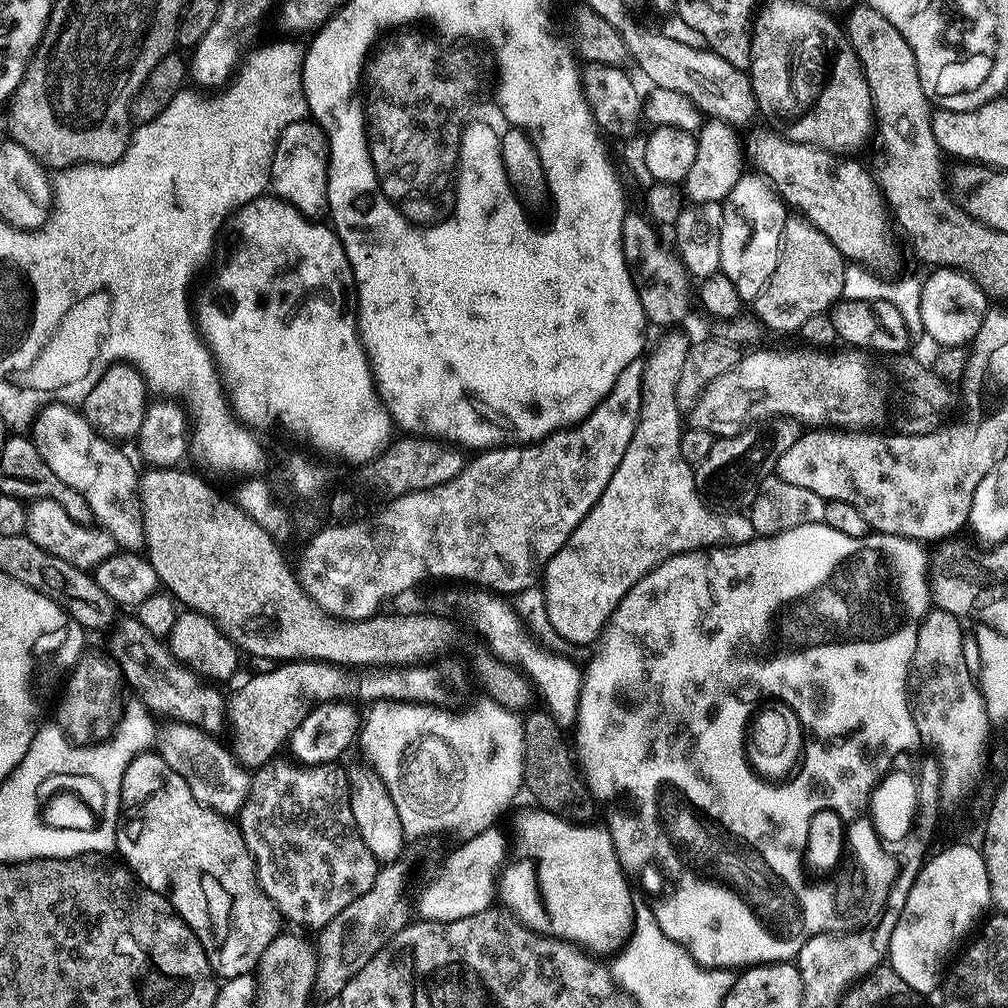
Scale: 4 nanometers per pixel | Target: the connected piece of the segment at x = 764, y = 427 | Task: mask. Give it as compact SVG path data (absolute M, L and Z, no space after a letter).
M777 416L745 426L733 436L713 439L710 454L706 454L702 463L694 468L697 488L713 505L728 510L747 509L759 494L762 481L775 473L778 458L782 458L782 454L794 446L801 431L800 420L791 416Z

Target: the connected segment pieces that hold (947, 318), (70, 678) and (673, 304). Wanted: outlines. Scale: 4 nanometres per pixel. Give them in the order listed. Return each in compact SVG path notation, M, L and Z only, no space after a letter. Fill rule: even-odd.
M937 267L936 272L922 284L922 322L925 333L933 336L940 346L964 346L976 337L976 332L980 328L980 323L984 321L984 313L989 311L990 300L985 296L983 290L978 287L970 277L954 268Z
M85 653L63 681L64 688L56 704L54 722L65 736L80 747L101 743L109 739L123 716L123 676L115 663L105 655ZM65 683L65 684L64 684Z
M625 211L622 220L622 256L621 259L625 264L626 270L631 274L632 281L635 284L635 295L637 301L642 304L642 310L645 316L654 324L666 328L677 325L683 321L683 318L689 313L688 292L686 290L686 282L688 276L683 265L669 252L662 248L662 244L655 232L655 225L641 212Z

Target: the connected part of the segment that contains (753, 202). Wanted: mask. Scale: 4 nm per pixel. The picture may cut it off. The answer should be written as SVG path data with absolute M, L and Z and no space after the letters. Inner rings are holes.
M744 174L730 190L729 194L722 201L724 213L722 214L722 258L720 259L720 271L730 278L734 287L738 290L741 301L755 301L756 295L770 282L770 274L774 274L774 266L778 266L780 257L780 243L784 233L784 223L790 215L784 199L777 194L767 176L755 174L749 176Z

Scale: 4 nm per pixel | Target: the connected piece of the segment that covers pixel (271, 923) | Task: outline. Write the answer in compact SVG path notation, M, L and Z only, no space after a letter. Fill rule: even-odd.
M124 776L122 778L122 788L128 788L128 804L120 804L120 822L124 828L124 844L128 844L128 852L122 857L123 863L130 866L133 873L138 874L139 879L147 883L149 888L156 892L165 892L172 901L172 908L179 913L185 911L184 908L192 908L197 904L200 908L216 908L219 904L225 904L228 908L236 908L239 904L252 904L256 899L256 912L186 912L185 920L192 928L196 929L196 936L202 942L202 946L208 954L208 961L214 970L218 970L219 975L224 980L229 980L235 976L246 976L255 973L256 963L262 958L262 950L266 950L266 946L270 946L270 942L274 942L276 936L281 935L282 915L276 908L276 903L269 896L262 894L260 881L256 874L256 862L251 852L248 851L246 842L240 838L240 829L229 817L220 815L212 808L208 808L202 802L198 802L198 798L194 798L194 794L190 794L190 786L186 786L186 778L180 780L164 780L164 784L152 784L152 780L140 780L140 776L136 776L136 780L132 780L132 776Z

